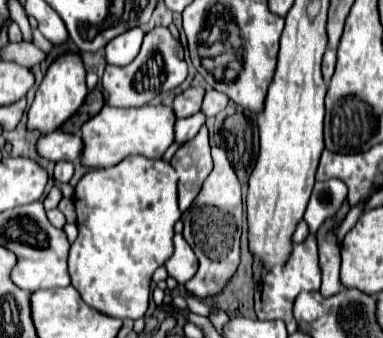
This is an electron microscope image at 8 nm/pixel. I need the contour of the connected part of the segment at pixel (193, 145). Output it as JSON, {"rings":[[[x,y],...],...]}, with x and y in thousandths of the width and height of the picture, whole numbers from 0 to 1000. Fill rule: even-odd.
{"rings":[[[540,373],[520,385],[509,408],[467,432],[457,462],[446,467],[446,491],[462,509],[462,574],[467,574],[467,621],[483,627],[509,580],[520,574],[535,527],[556,503],[551,450],[546,450],[546,408],[540,408]]]}

